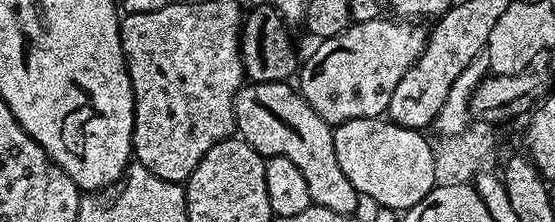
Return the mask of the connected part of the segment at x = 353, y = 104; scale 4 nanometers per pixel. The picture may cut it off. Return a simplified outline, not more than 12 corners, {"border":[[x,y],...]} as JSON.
{"border":[[352,22],[298,67],[332,127],[386,115],[428,27]]}

